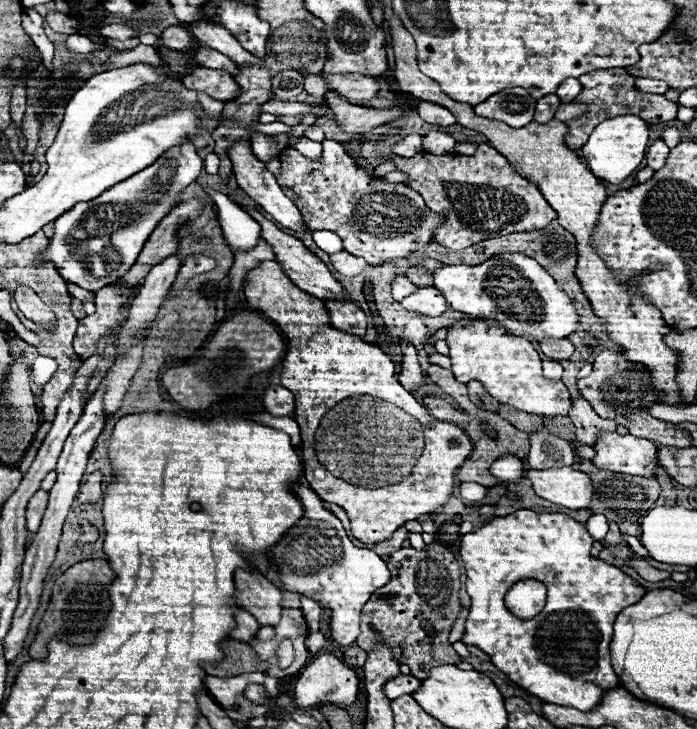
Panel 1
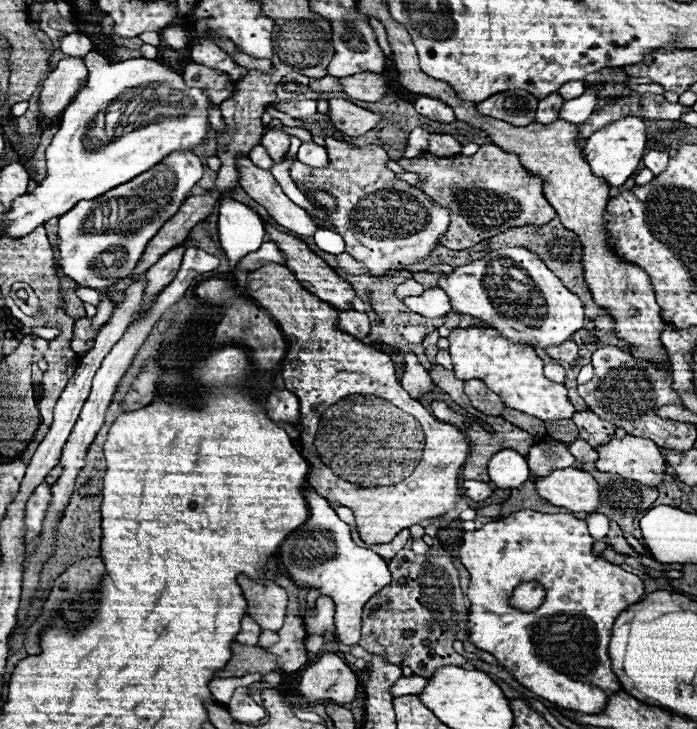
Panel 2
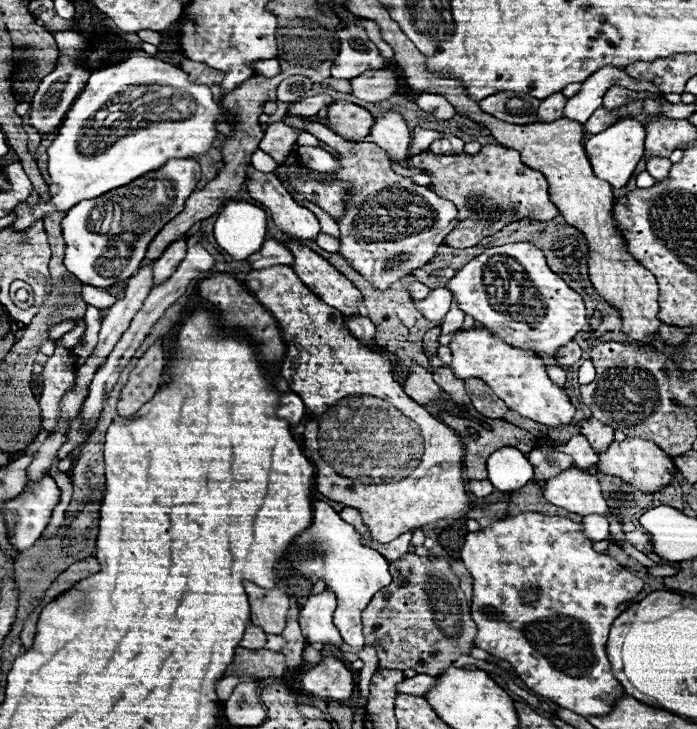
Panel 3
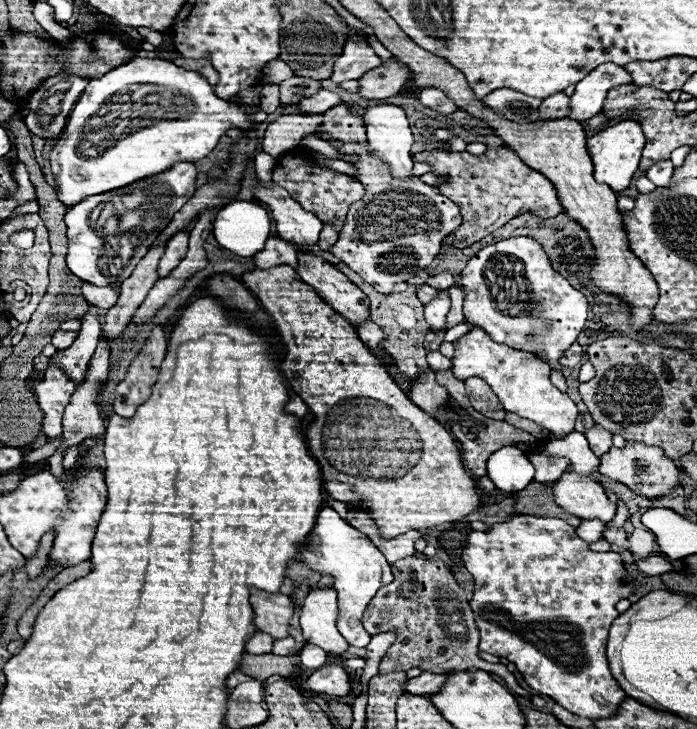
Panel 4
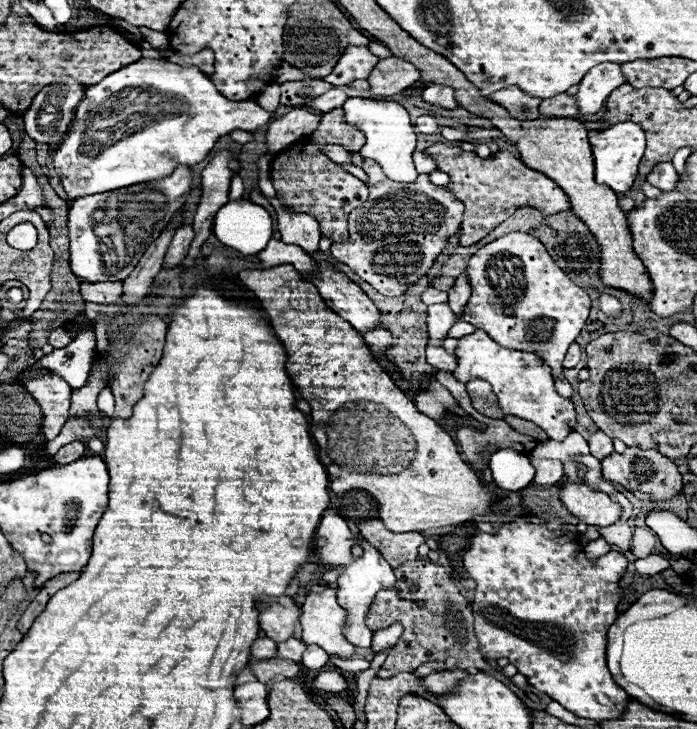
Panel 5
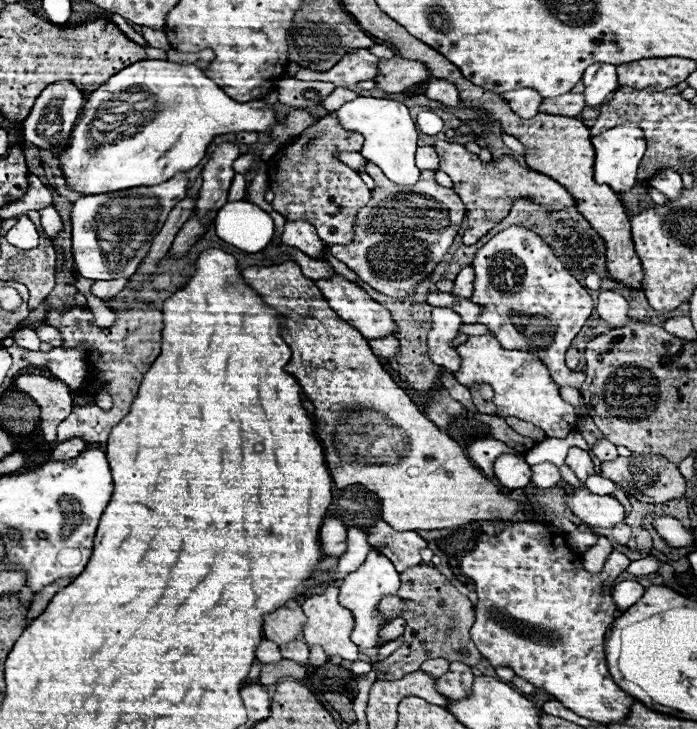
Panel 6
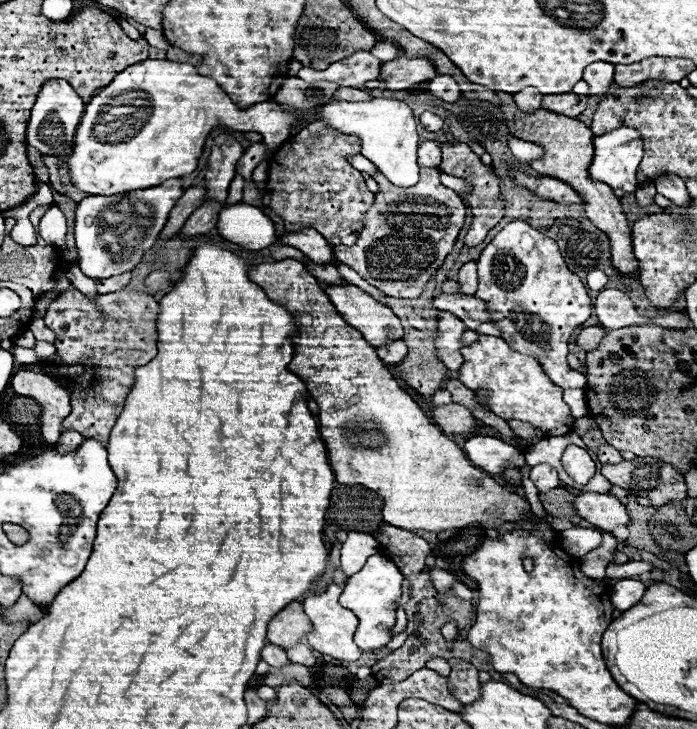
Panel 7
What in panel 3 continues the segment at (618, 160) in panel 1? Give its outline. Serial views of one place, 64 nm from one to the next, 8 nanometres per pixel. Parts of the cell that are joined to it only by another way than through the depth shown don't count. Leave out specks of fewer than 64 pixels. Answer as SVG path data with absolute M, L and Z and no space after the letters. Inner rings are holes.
M624 118L612 126L608 126L604 132L598 132L592 138L588 138L586 140L586 154L590 158L594 174L600 180L610 182L612 188L622 188L628 184L640 158L644 156L644 126L638 120Z

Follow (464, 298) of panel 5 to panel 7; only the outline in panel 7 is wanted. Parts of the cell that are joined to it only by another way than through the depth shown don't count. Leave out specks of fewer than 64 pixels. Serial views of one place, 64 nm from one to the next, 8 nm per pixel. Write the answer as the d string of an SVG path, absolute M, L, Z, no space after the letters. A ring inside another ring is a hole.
M470 261L460 268L458 284L464 294L474 294L477 291L478 276L475 261Z

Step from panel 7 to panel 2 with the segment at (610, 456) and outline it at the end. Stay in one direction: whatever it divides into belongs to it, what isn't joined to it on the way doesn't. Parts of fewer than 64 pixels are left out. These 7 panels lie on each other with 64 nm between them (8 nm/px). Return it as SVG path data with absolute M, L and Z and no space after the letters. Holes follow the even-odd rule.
M590 410L588 412L576 412L572 420L580 430L580 438L584 438L592 448L608 444L608 440L612 440L614 430L616 430L610 422L600 420Z

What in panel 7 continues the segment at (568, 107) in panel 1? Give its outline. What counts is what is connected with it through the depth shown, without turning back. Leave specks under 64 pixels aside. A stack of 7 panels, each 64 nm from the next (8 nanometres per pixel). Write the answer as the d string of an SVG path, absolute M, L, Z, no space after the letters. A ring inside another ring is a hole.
M594 62L584 68L584 80L590 84L592 96L604 96L614 78L614 64L610 62Z

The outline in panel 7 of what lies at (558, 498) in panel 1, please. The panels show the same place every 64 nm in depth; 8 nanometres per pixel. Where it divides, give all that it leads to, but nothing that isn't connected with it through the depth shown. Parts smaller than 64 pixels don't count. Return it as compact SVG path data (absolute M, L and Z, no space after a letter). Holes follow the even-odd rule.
M582 492L574 500L574 508L580 518L588 520L592 526L602 528L602 532L612 532L616 526L628 526L630 516L624 504L618 502L616 496L598 494L598 492Z

